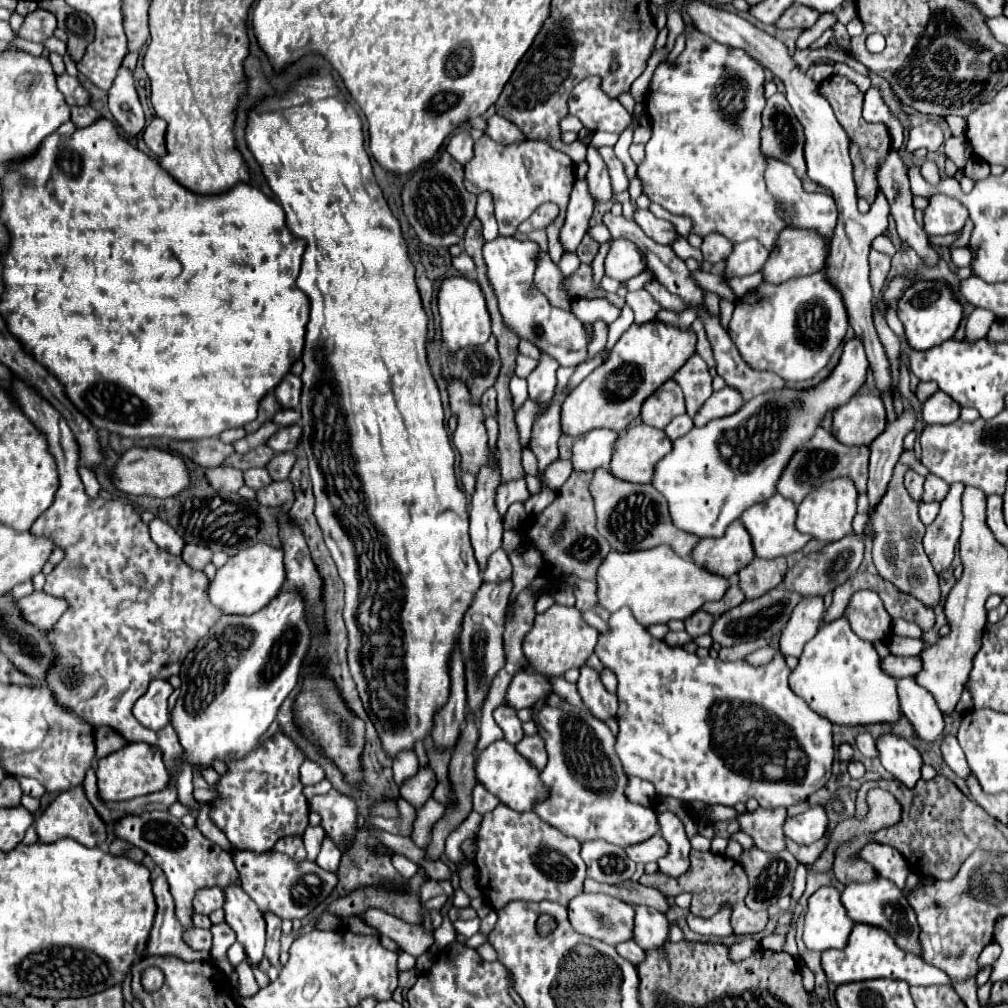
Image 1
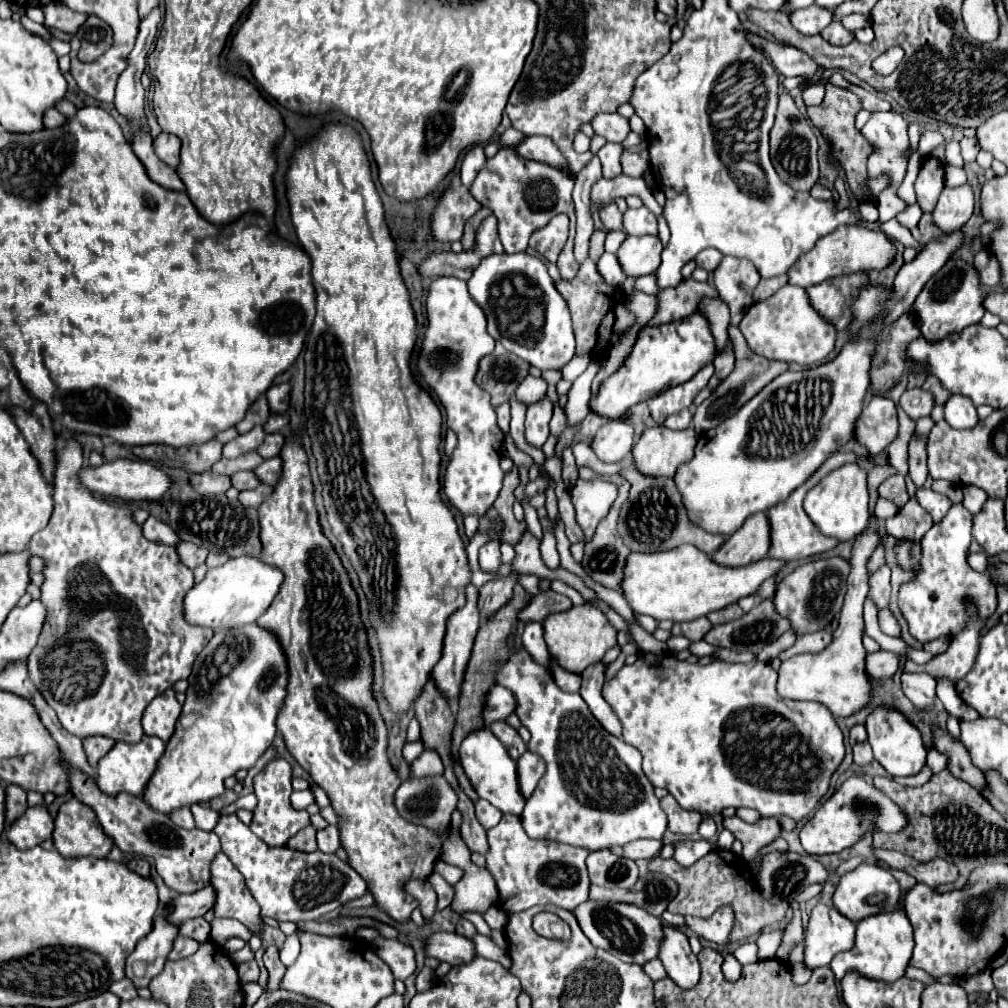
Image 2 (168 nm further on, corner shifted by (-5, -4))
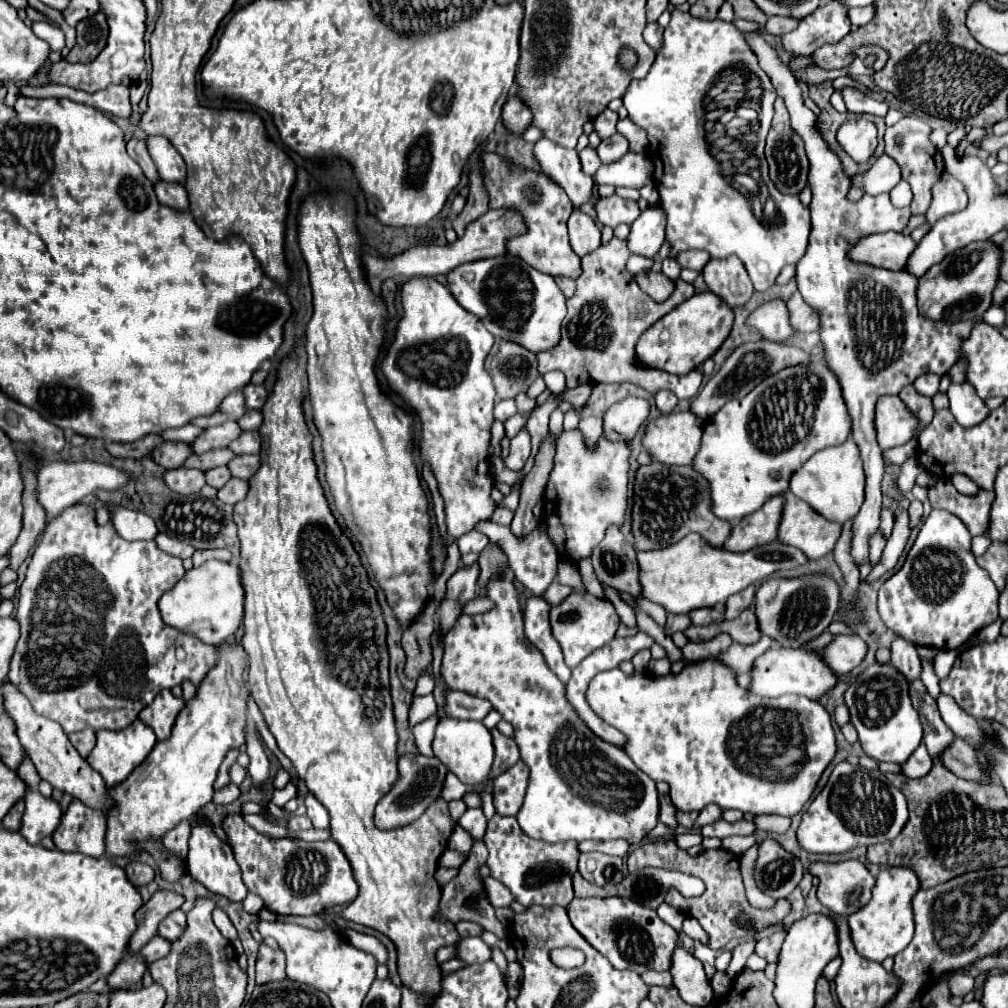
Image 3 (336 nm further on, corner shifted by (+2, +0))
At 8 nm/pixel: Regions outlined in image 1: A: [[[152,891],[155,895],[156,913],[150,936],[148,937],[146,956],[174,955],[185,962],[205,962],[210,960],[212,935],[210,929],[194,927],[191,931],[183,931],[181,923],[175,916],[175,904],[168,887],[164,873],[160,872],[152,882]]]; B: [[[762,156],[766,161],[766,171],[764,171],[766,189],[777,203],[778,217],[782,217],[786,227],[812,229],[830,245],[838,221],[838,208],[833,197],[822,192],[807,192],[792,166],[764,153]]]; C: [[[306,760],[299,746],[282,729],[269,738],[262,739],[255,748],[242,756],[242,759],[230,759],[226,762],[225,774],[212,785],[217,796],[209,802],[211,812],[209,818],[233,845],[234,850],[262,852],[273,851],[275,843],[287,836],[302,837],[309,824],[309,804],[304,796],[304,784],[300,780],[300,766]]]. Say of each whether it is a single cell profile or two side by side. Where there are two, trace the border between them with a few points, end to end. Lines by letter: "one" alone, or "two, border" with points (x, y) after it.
A: two, border (184, 931), (182, 939), (190, 947), (209, 953)
B: one
C: one

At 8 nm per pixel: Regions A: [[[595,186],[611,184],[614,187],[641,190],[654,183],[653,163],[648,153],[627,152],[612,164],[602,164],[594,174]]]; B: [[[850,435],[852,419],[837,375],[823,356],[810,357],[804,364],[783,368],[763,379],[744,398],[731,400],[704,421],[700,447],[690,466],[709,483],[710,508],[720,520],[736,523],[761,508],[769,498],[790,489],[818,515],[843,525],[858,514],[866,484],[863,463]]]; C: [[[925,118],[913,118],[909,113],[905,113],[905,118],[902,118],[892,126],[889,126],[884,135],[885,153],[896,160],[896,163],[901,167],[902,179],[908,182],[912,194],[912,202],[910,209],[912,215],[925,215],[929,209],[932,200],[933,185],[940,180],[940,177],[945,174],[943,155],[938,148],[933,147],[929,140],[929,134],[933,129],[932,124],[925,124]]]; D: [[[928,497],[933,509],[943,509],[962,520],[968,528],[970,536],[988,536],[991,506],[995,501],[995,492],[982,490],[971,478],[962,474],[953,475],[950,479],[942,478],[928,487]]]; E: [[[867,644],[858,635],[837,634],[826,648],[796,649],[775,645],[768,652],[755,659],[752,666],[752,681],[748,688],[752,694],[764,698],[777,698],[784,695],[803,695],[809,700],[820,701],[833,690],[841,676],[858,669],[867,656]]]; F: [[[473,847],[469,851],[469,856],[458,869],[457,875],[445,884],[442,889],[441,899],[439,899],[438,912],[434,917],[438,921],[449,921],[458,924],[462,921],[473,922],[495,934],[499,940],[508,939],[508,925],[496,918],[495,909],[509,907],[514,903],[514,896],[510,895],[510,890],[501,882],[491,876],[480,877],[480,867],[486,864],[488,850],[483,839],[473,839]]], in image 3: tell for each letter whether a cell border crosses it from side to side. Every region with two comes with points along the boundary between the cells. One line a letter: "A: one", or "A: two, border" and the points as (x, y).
A: one
B: two, border (849, 436), (838, 445), (825, 447), (817, 451), (790, 478), (790, 488)
C: one
D: two, border (951, 479), (952, 485), (965, 495), (974, 495), (980, 489)
E: two, border (819, 650), (824, 661), (840, 676)
F: two, border (482, 878), (482, 888), (488, 902), (494, 909)

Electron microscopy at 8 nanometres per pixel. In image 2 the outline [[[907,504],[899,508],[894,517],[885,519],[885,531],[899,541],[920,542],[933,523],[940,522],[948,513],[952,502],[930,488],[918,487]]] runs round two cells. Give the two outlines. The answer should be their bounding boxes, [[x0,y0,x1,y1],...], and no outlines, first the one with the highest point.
[[915,487,953,523],[885,496,933,542]]

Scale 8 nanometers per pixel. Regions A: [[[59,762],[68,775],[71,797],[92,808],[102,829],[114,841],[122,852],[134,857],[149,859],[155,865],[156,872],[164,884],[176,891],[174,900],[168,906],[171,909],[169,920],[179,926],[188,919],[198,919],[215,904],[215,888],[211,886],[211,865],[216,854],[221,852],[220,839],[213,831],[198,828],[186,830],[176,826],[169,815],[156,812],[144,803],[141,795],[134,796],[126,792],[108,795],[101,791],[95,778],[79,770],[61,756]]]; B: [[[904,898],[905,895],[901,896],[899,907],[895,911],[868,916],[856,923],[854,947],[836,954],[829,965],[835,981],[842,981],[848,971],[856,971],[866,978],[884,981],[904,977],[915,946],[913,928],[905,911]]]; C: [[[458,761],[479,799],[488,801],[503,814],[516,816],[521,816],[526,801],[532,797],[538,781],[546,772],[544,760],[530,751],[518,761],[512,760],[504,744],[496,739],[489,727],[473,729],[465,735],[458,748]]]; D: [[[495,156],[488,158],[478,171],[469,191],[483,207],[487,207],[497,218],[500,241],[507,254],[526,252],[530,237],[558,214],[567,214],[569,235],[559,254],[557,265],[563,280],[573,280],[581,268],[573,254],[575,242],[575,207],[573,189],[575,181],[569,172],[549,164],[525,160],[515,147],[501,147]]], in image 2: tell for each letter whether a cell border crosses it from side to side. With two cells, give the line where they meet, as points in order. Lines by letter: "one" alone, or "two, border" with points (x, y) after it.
A: two, border (210, 885), (205, 885), (190, 893), (176, 894)
B: one
C: two, border (516, 761), (518, 790), (526, 800)
D: one

